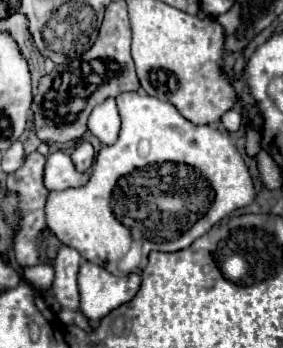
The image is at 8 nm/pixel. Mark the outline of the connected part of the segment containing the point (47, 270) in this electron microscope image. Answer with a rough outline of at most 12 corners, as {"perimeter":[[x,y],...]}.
{"perimeter":[[46,264],[22,268],[36,288],[50,290],[54,278]]}

